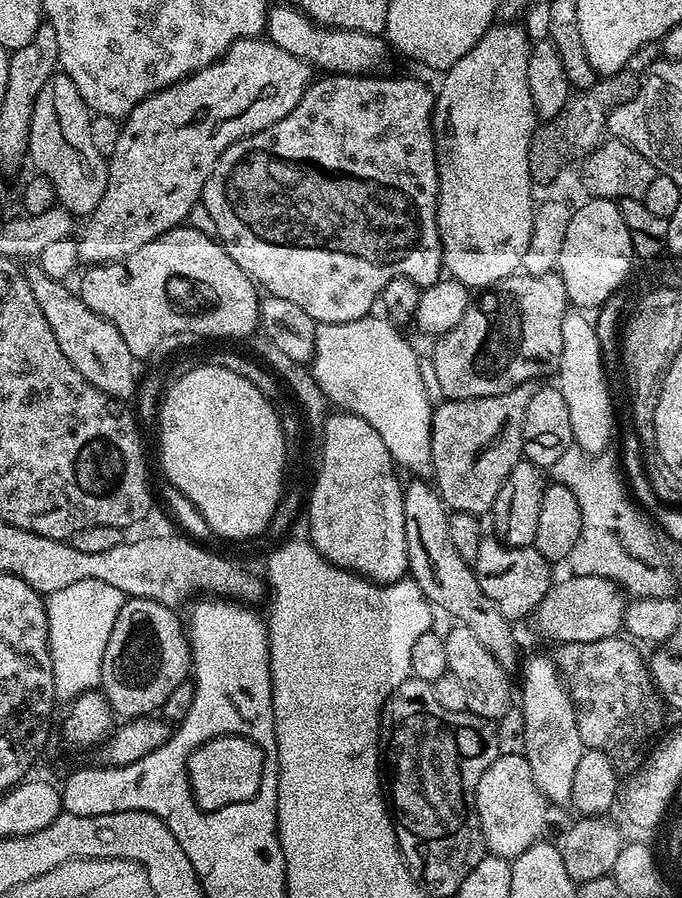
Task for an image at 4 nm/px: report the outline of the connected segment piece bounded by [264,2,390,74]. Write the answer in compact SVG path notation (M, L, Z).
M284 2L269 7L268 20L264 24L266 39L274 46L294 54L302 62L324 74L368 74L376 68L390 53L389 45L383 35L371 36L358 30L345 28L326 28L311 20L305 12L299 12L291 3Z

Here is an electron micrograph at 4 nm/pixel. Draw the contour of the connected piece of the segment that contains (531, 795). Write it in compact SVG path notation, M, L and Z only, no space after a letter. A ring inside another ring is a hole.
M516 754L516 756L500 755L486 770L486 774L482 774L476 791L476 813L480 819L480 829L484 835L485 849L491 855L500 856L509 862L515 860L518 854L525 852L528 847L537 843L543 837L540 835L543 834L544 823L548 820L547 807L549 808L549 805L546 803L544 793L534 782L534 774L530 770L528 759L522 754Z

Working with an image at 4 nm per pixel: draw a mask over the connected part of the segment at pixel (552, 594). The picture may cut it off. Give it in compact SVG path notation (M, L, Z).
M569 575L569 580L553 583L536 607L534 621L544 636L560 644L598 642L602 638L620 636L624 627L626 596L613 580L597 576Z

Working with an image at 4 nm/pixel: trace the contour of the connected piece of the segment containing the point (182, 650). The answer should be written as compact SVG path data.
M133 596L125 599L118 618L114 618L114 630L110 630L110 642L102 658L99 691L103 692L110 702L113 713L120 718L135 718L153 715L170 698L174 686L185 683L190 676L192 649L188 647L188 634L185 625L176 617L173 609L167 608L146 598Z

